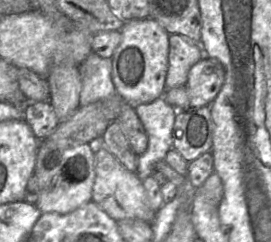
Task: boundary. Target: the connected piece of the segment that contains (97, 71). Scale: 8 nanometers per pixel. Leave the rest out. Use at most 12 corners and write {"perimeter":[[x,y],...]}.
{"perimeter":[[95,52],[79,65],[80,106],[116,94],[112,58]]}

